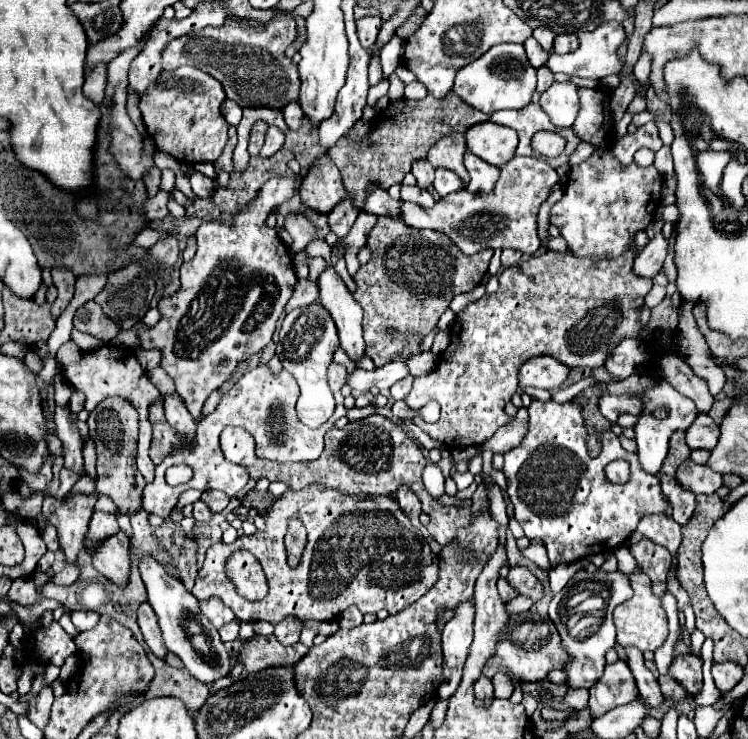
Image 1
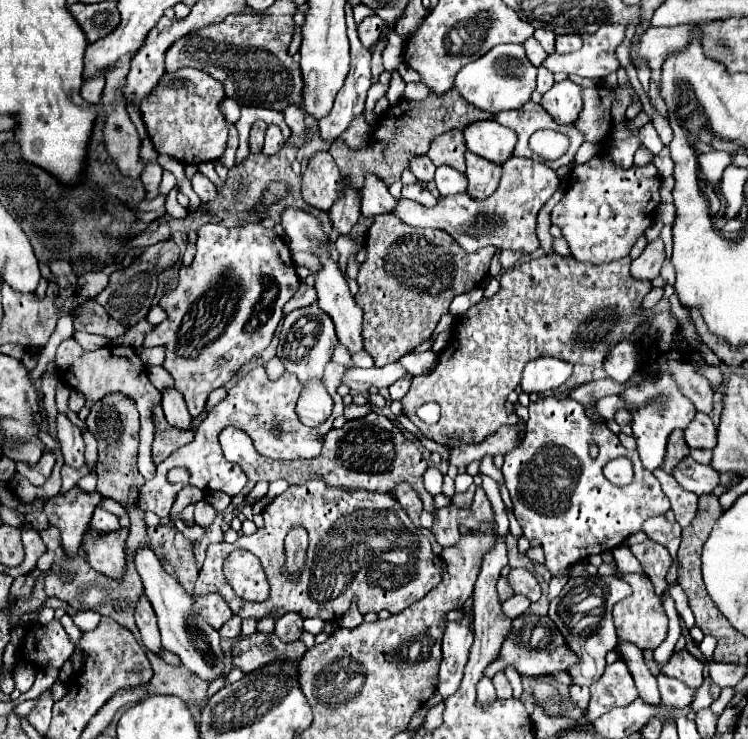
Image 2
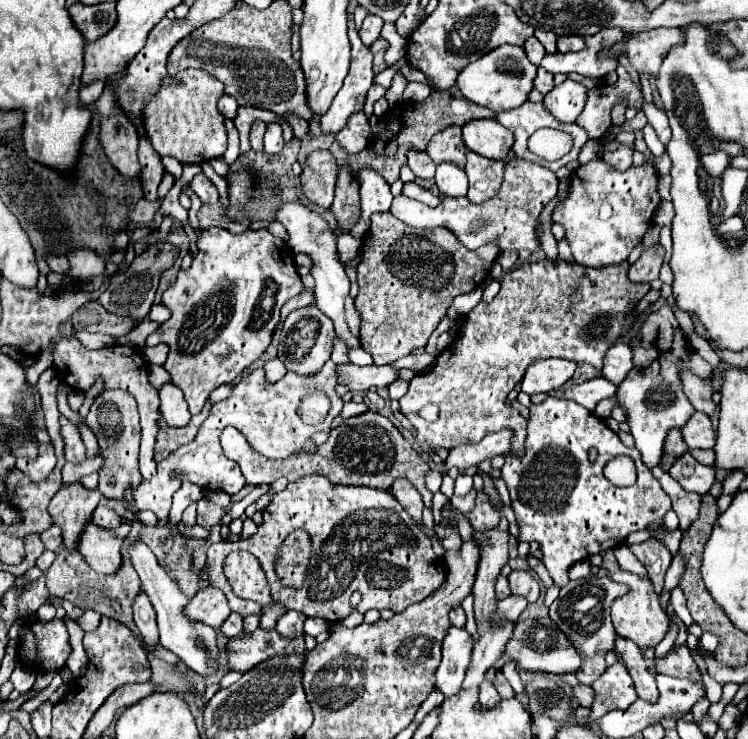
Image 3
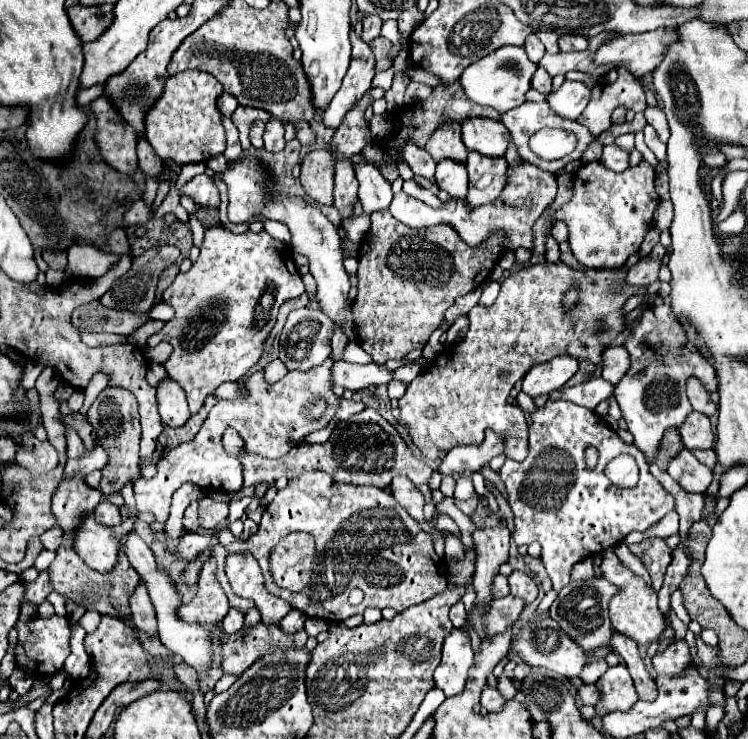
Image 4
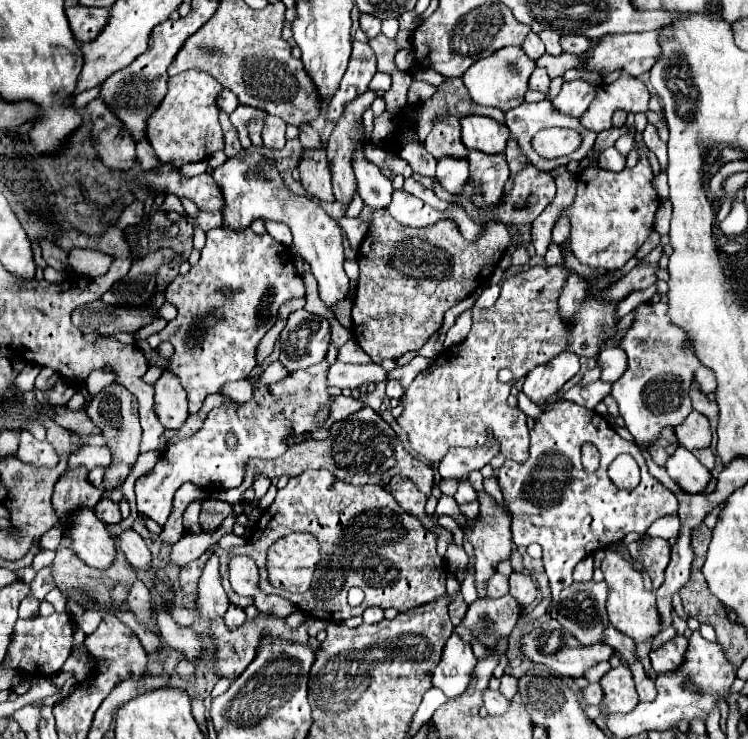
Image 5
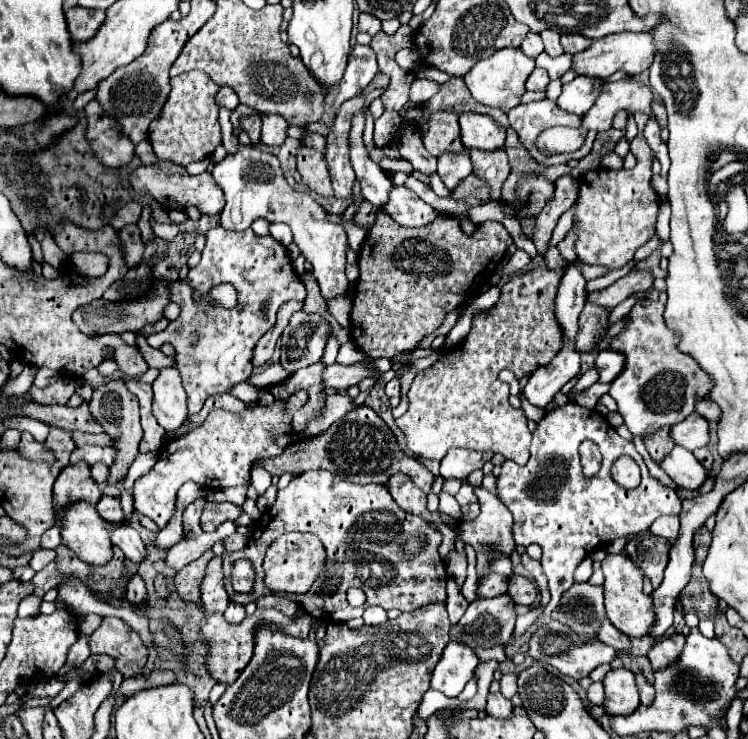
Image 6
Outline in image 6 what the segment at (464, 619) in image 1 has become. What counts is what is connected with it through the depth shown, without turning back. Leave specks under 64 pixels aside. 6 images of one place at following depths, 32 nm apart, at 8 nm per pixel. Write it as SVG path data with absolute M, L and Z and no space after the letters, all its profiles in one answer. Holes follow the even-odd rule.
M456 640L448 642L440 662L432 672L430 688L446 694L448 698L458 696L464 690L466 682L474 676L478 662L478 656L468 646Z

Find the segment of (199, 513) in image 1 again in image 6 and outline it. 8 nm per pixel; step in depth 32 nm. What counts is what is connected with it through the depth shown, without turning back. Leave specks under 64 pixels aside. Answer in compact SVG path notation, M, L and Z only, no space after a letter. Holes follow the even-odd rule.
M208 502L202 512L202 530L214 532L222 522L226 520L238 520L244 514L242 506L236 506L232 502Z

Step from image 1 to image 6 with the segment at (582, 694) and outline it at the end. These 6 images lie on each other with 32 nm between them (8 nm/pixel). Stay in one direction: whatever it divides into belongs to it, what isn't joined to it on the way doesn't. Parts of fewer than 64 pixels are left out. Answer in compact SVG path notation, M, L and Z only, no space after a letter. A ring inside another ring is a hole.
M594 682L590 688L588 688L588 700L592 704L602 704L604 702L604 690L602 690L602 682Z

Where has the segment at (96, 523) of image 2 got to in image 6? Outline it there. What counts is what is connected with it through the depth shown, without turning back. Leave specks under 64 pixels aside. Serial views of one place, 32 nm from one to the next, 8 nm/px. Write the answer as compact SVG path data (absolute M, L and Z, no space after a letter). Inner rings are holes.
M102 496L102 500L96 504L96 510L108 522L122 522L124 520L124 512L122 512L122 506L120 506L120 498Z

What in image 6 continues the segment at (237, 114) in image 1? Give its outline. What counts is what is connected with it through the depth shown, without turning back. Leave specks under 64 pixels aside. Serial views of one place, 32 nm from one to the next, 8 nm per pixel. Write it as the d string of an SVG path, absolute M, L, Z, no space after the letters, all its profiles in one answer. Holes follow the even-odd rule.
M222 86L218 96L216 96L216 102L218 106L226 106L228 110L234 110L240 102L238 102L238 96L234 94L234 90L230 90L230 86Z

